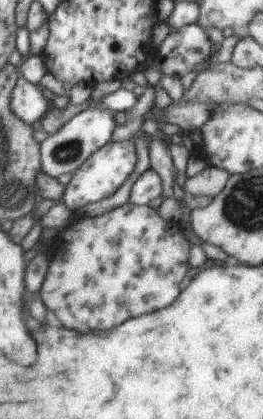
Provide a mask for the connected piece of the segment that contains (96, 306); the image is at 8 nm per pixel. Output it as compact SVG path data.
M127 201L119 207L94 217L86 217L55 232L49 248L49 264L43 284L41 302L51 310L61 326L77 332L109 330L115 324L139 314L169 306L187 272L189 244L181 236L176 222L165 222L155 209Z

